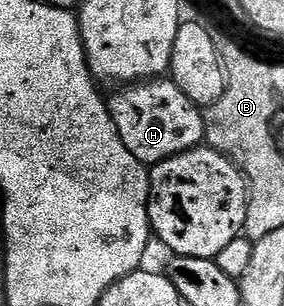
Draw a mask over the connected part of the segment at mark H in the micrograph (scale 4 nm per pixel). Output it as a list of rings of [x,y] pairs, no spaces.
[[[170,77],[153,78],[151,81],[133,82],[127,84],[120,93],[116,93],[107,100],[108,109],[112,113],[114,125],[126,143],[126,151],[134,155],[146,167],[157,165],[160,161],[170,159],[179,153],[191,149],[199,149],[205,144],[205,121],[201,108],[189,99],[184,91],[178,87]]]

